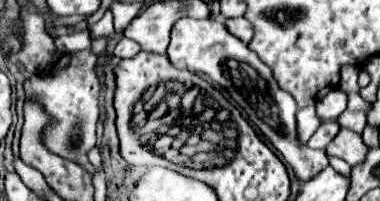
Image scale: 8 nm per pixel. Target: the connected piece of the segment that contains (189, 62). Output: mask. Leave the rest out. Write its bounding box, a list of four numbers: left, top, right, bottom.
[168,18,328,182]

